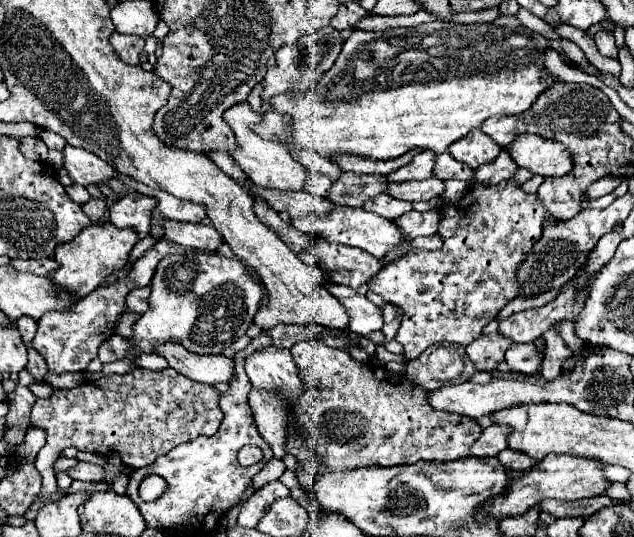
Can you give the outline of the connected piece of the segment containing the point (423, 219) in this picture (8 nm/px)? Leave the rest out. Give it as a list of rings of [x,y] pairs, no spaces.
[[[411,210],[403,216],[399,216],[399,220],[395,220],[395,224],[401,228],[401,232],[413,240],[417,236],[431,236],[437,232],[439,228],[439,220],[443,218],[441,212],[437,210],[429,210],[429,212],[417,212],[417,210]]]

